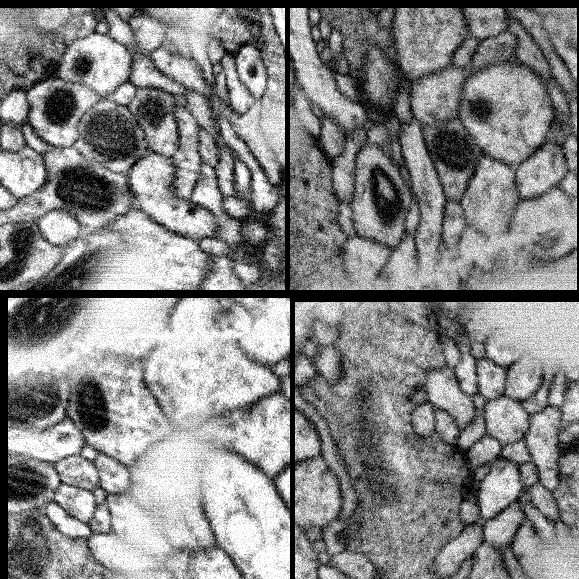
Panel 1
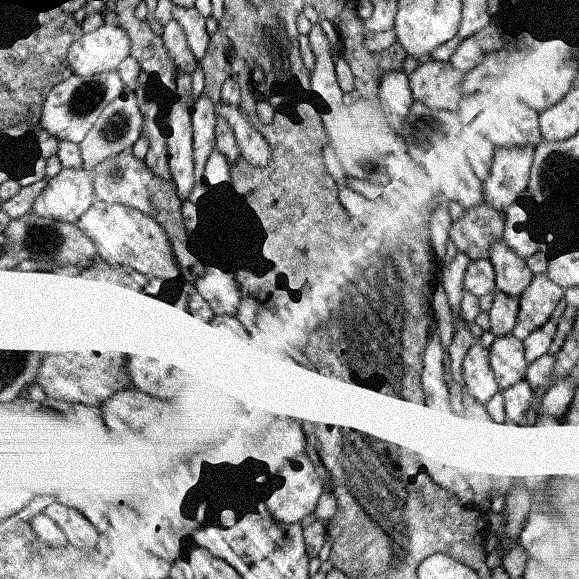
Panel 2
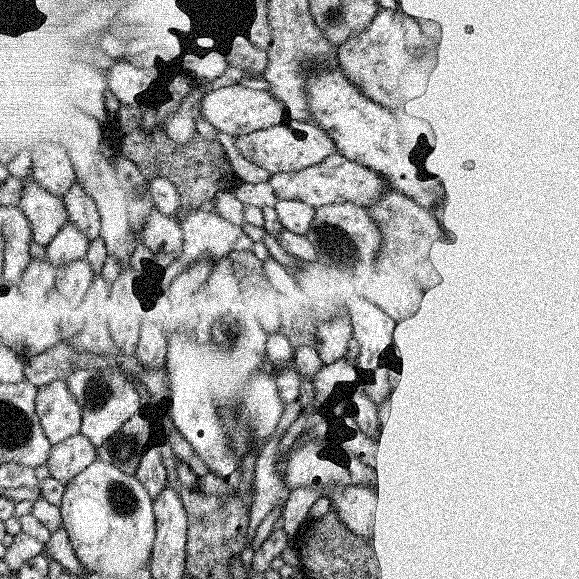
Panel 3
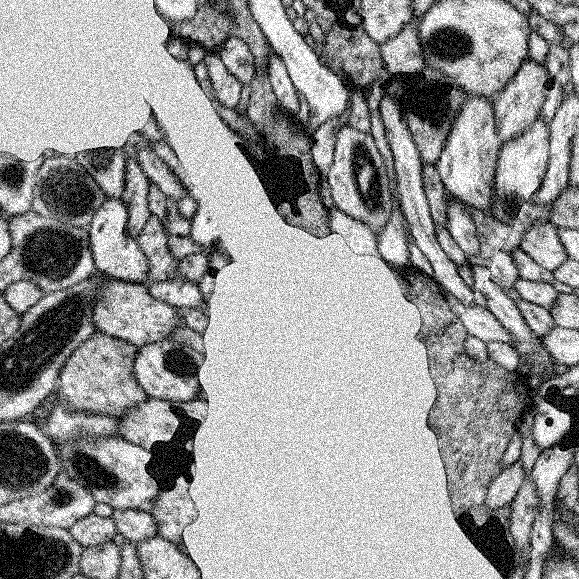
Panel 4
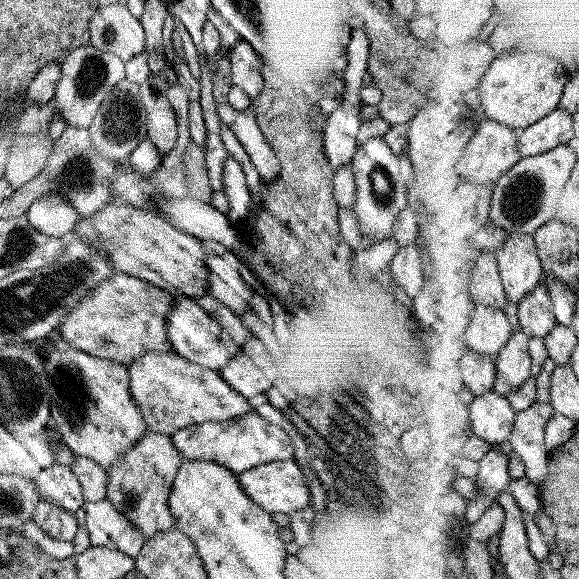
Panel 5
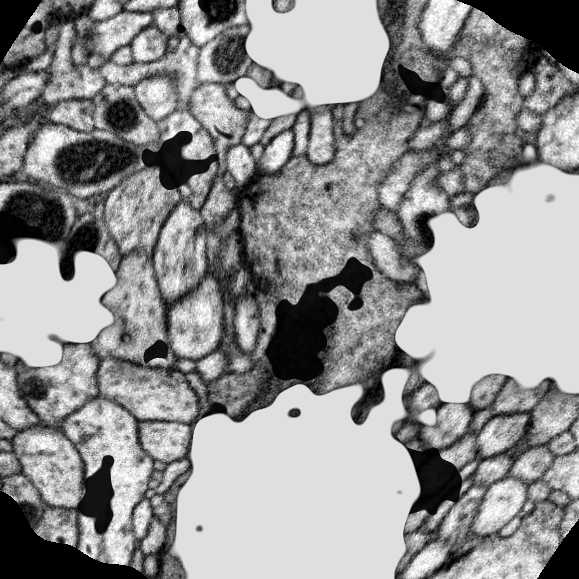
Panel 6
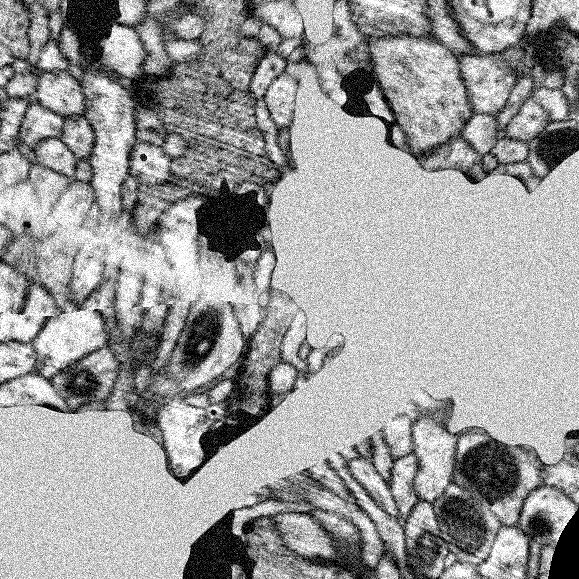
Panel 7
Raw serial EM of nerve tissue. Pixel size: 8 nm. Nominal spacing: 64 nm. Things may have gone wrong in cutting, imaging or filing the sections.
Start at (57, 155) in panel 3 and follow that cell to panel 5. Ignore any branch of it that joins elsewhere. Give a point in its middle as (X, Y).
(492, 417)

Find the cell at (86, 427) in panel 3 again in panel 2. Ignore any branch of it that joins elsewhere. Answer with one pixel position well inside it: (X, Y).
(512, 124)

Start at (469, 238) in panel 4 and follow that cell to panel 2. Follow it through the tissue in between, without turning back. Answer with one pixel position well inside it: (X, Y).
(509, 180)

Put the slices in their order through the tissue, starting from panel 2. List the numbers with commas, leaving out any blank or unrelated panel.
2, 6, 5, 1, 4, 7, 3

